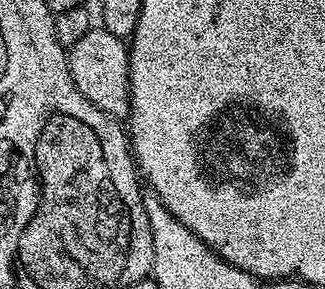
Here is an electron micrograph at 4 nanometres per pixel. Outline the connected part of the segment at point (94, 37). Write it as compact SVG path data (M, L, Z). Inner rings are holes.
M94 29L82 37L67 52L68 72L78 85L78 93L86 97L98 109L113 117L127 116L130 110L128 102L128 49L129 44L114 37L114 33L103 29Z

